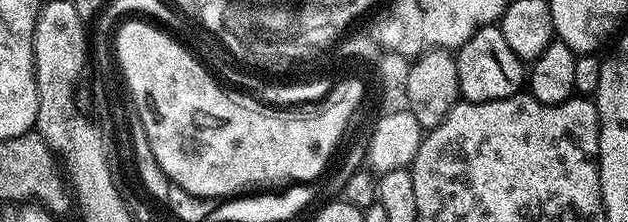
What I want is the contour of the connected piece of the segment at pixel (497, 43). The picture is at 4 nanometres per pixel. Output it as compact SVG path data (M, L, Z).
M500 25L484 26L456 51L457 71L461 98L466 102L490 102L503 100L522 93L527 82L527 66L515 52L511 52L507 40L503 40Z

